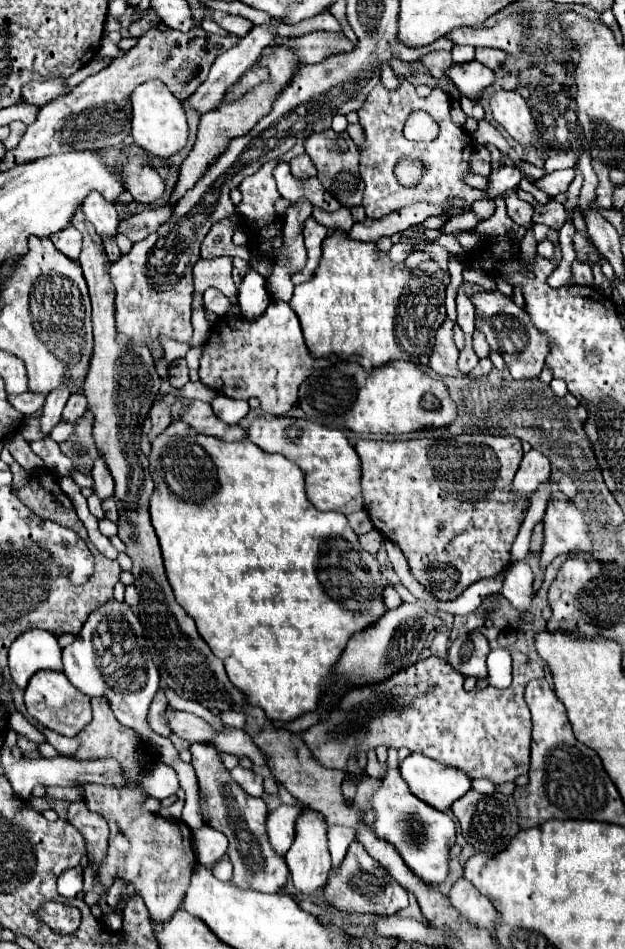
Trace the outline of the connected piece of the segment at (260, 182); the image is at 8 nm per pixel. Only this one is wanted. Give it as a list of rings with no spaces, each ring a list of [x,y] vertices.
[[[268,161],[260,167],[260,171],[246,177],[238,187],[242,193],[242,203],[236,207],[236,211],[244,215],[248,225],[258,229],[268,227],[278,219],[274,217],[274,201],[278,199],[278,189],[272,175],[276,163],[278,161]]]

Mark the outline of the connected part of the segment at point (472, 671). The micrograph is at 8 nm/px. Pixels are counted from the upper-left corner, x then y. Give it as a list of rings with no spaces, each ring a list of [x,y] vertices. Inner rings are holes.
[[[462,635],[452,643],[448,651],[448,661],[462,675],[472,675],[482,679],[488,675],[486,669],[488,653],[490,647],[484,635]]]

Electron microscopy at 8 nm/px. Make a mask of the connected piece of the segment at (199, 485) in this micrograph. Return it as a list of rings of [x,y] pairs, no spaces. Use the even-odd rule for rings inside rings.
[[[174,421],[164,433],[160,433],[154,443],[152,443],[152,455],[150,459],[150,473],[154,479],[154,495],[150,499],[150,515],[152,515],[152,525],[156,529],[160,547],[162,547],[162,557],[164,557],[164,567],[168,581],[174,589],[176,601],[194,617],[198,633],[202,639],[210,645],[212,653],[224,661],[226,673],[230,681],[244,693],[246,701],[250,705],[258,705],[268,719],[272,721],[294,721],[304,713],[310,713],[318,707],[318,701],[324,695],[324,685],[334,683],[334,665],[342,657],[350,637],[354,633],[364,631],[368,625],[374,625],[378,617],[386,613],[384,605],[384,585],[382,585],[382,565],[372,553],[366,553],[360,543],[358,535],[352,531],[348,525],[346,517],[336,511],[318,511],[306,497],[304,491],[304,473],[296,463],[290,463],[282,455],[270,455],[262,451],[258,445],[252,441],[236,441],[236,443],[226,443],[216,437],[206,437],[194,433],[186,423]]]

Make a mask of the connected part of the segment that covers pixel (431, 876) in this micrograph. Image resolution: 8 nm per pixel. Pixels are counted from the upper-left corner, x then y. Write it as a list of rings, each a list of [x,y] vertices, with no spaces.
[[[394,763],[382,779],[380,789],[370,797],[370,809],[374,811],[374,835],[392,843],[416,877],[420,877],[426,885],[440,885],[448,877],[450,845],[456,843],[456,823],[446,813],[412,795]]]

